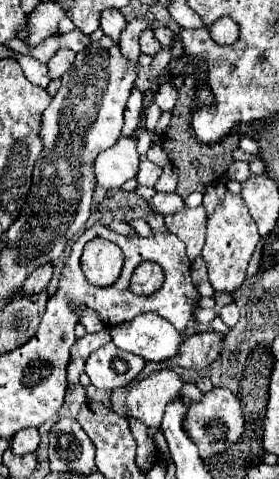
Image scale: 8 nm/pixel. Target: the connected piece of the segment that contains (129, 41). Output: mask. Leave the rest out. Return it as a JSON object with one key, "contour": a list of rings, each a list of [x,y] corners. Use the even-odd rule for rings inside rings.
{"contour":[[[135,17],[135,19],[131,19],[131,21],[127,23],[127,27],[125,27],[123,33],[121,33],[121,41],[119,41],[121,51],[123,51],[123,55],[125,55],[127,59],[131,59],[135,65],[137,65],[137,57],[139,57],[139,37],[141,37],[141,33],[143,33],[145,29],[149,29],[149,19],[145,19],[145,17]]]}

